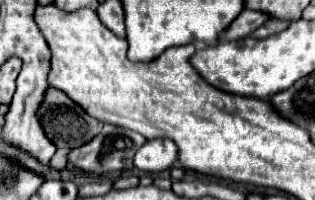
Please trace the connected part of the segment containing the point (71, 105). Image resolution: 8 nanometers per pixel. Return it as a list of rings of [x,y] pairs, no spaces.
[[[49,87],[37,111],[47,139],[57,149],[73,149],[89,143],[103,129],[103,123],[87,115],[65,93]]]

